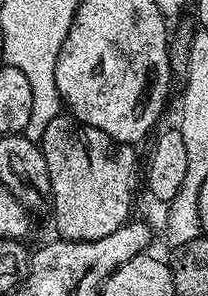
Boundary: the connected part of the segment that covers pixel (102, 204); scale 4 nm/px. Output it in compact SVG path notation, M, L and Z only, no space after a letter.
M61 114L46 126L44 136L38 142L46 160L49 171L50 209L56 215L56 228L61 237L78 242L94 242L98 238L106 238L106 234L114 234L114 230L123 228L128 223L132 212L132 191L136 188L138 168L136 172L136 151L131 144L119 144L110 134L102 134L89 124L81 124L79 120L68 114Z

